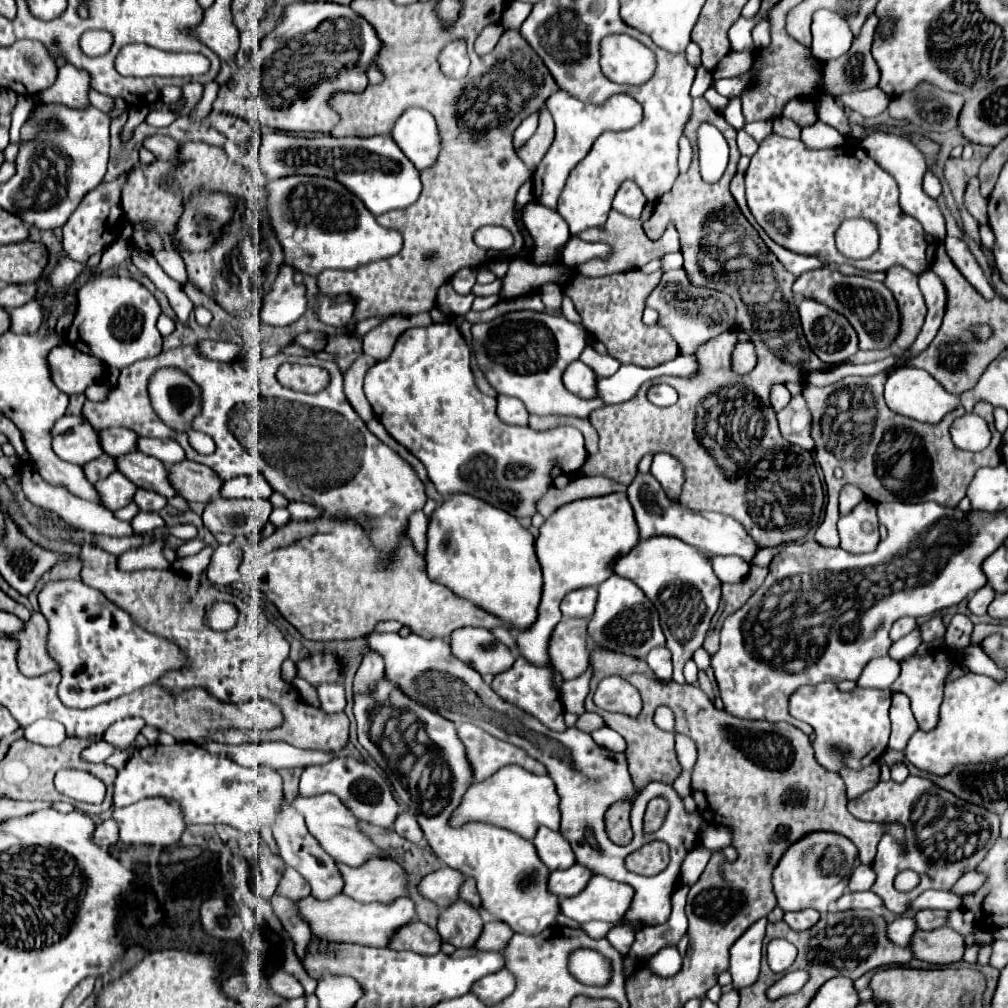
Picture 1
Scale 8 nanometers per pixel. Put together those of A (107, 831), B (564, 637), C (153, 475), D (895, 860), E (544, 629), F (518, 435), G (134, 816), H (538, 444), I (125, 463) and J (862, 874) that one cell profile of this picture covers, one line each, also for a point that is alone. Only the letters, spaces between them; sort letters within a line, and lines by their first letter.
A
B
C I
D
E
F H
G
J

